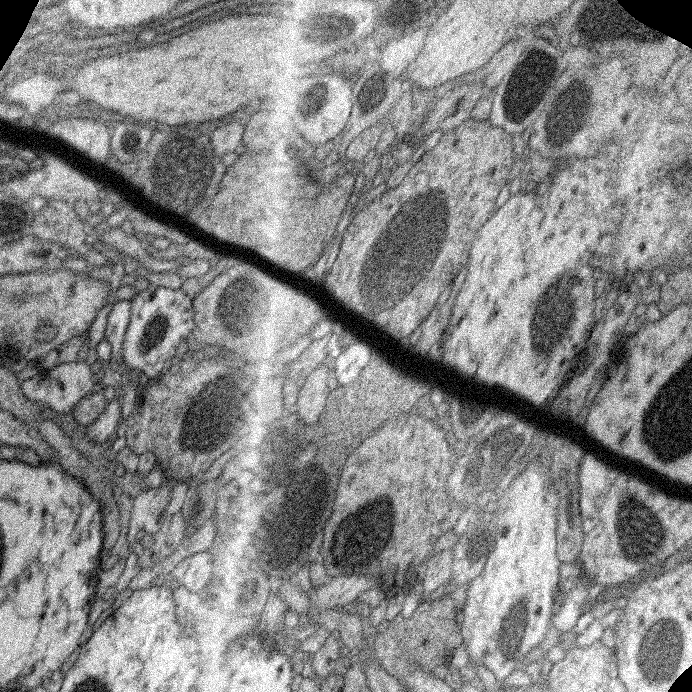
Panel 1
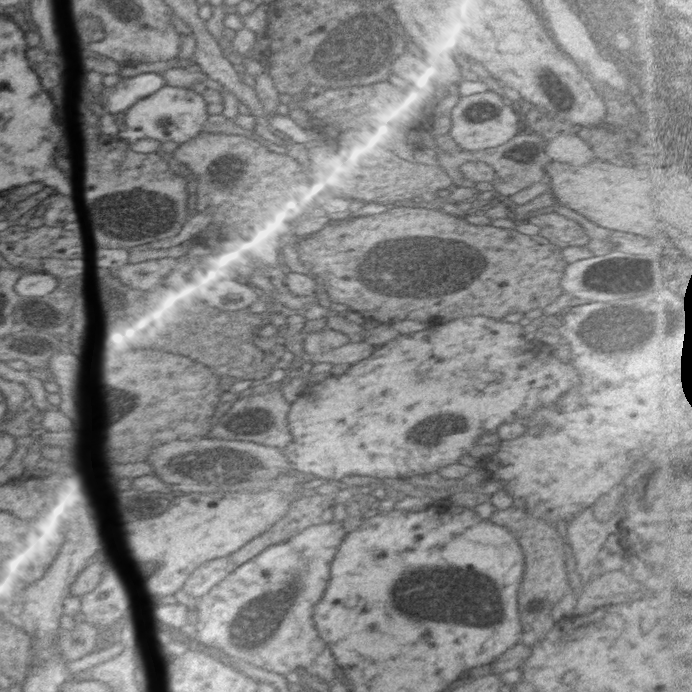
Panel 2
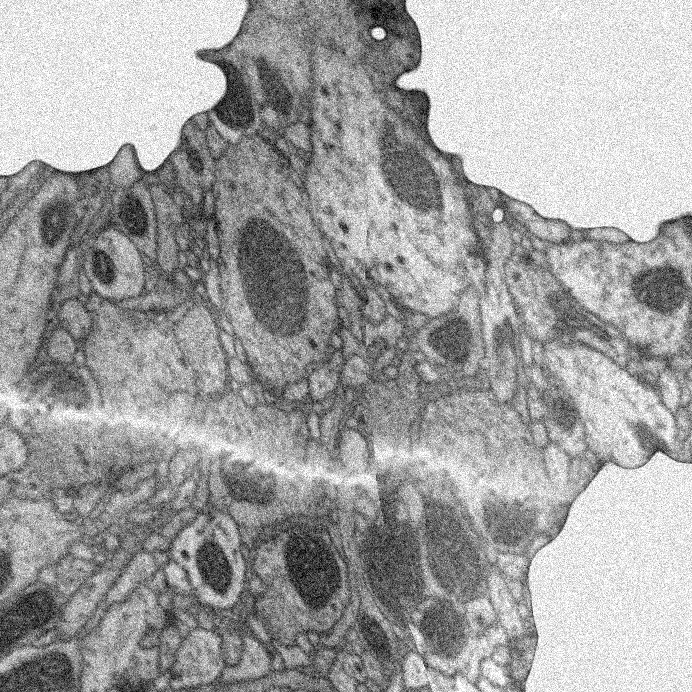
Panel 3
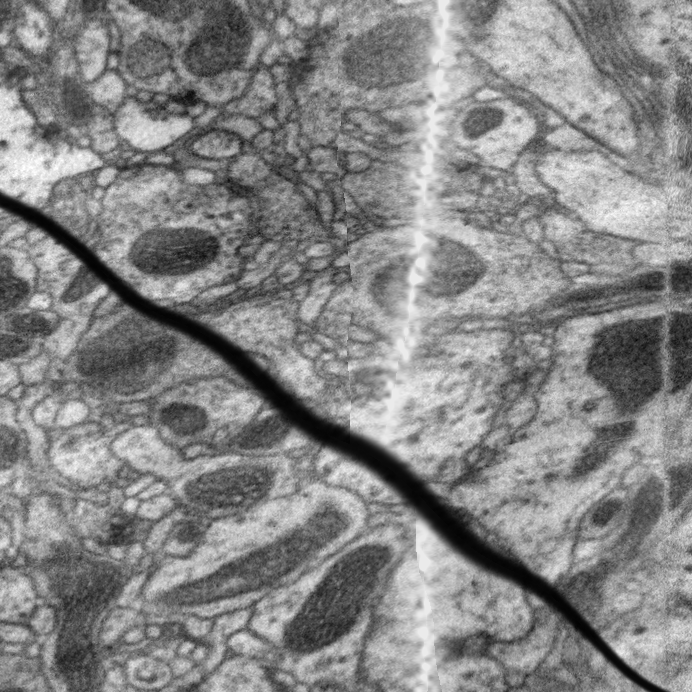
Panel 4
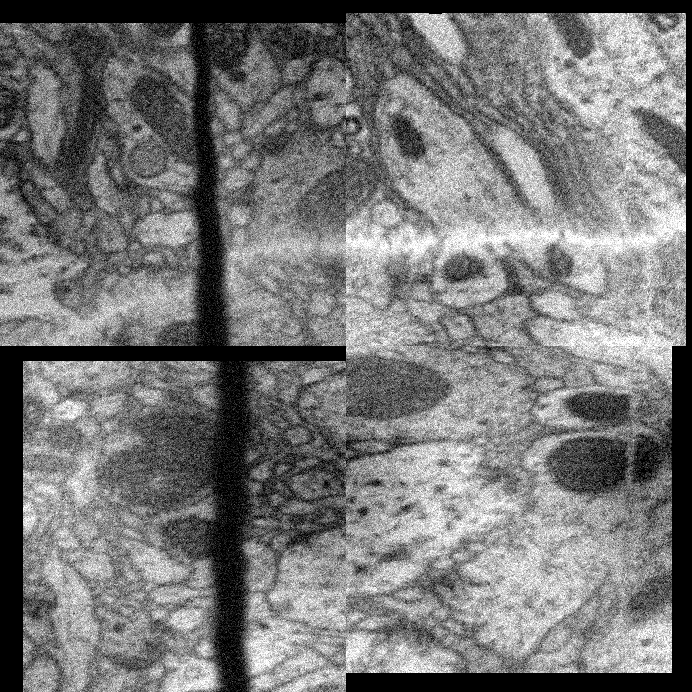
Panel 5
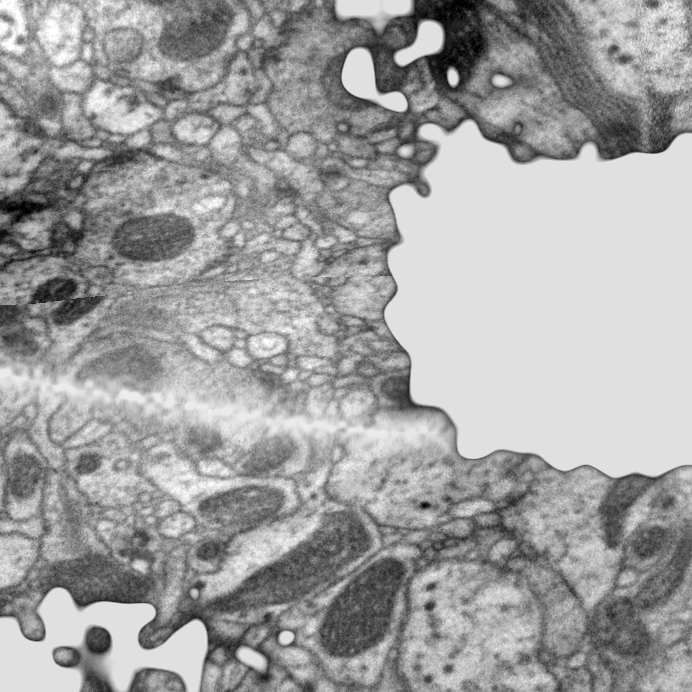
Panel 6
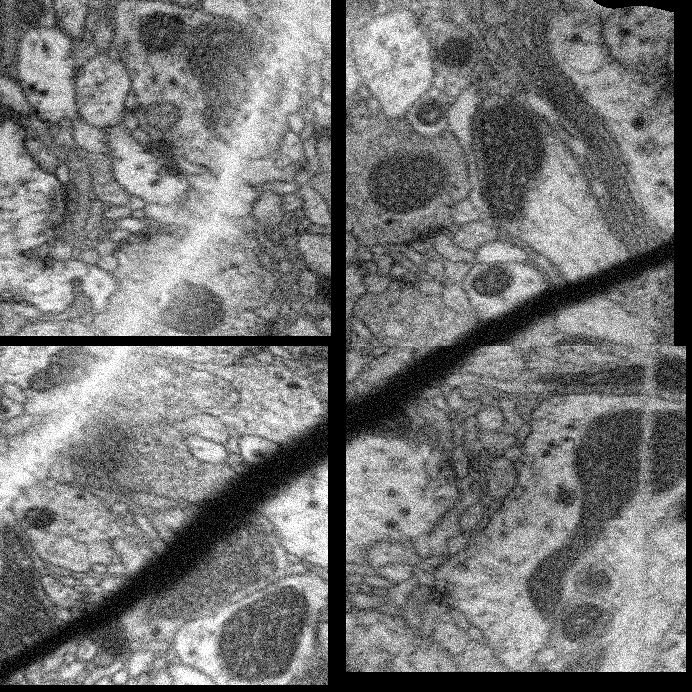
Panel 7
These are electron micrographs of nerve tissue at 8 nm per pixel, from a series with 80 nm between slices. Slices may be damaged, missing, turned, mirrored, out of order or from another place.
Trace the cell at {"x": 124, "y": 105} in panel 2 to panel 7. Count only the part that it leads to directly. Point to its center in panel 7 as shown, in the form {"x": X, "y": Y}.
{"x": 155, "y": 180}

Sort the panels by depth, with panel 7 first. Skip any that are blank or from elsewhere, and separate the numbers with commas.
7, 6, 4, 5, 2, 1, 3

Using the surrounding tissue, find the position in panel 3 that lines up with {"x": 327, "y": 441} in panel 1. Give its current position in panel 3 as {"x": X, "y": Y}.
{"x": 415, "y": 478}

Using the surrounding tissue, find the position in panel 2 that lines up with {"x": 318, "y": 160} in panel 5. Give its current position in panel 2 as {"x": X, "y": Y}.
{"x": 325, "y": 10}

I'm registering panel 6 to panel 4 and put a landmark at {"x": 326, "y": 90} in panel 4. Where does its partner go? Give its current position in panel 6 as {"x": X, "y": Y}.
{"x": 298, "y": 77}

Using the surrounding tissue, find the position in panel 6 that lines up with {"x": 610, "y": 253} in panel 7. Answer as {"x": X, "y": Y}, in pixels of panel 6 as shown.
{"x": 567, "y": 120}

